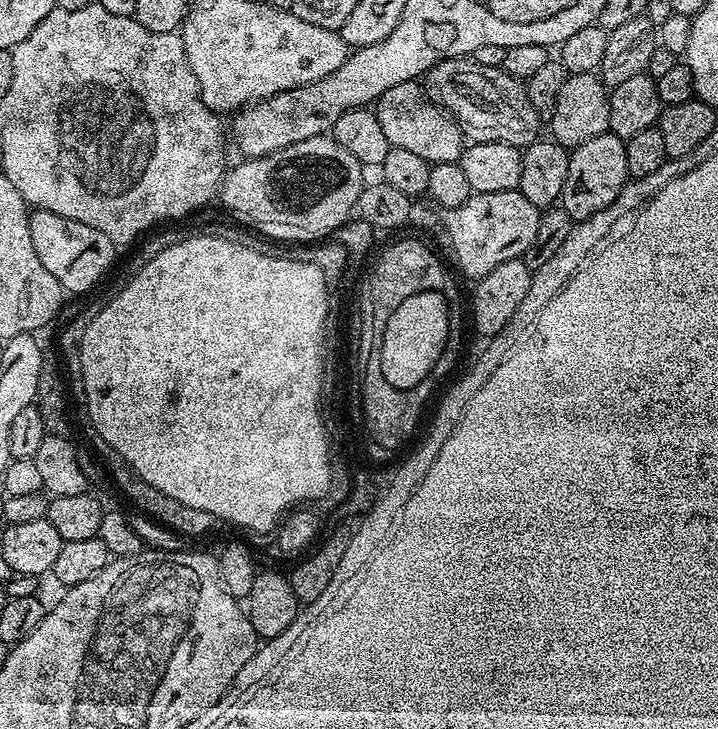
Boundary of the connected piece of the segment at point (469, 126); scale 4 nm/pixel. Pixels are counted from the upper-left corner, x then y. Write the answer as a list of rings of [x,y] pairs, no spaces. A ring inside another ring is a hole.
[[[475,58],[443,60],[428,69],[422,80],[422,87],[431,100],[439,104],[460,125],[460,131],[469,141],[477,144],[502,142],[523,150],[541,135],[542,118],[534,110],[534,102],[530,102],[527,87],[510,74],[506,74],[503,67],[482,66]]]

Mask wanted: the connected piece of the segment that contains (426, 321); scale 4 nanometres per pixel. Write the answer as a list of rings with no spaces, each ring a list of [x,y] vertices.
[[[443,291],[414,294],[414,298],[403,301],[398,310],[390,314],[382,334],[380,355],[382,374],[390,386],[415,388],[420,376],[430,374],[444,349],[449,347],[448,304],[444,301],[444,295]]]

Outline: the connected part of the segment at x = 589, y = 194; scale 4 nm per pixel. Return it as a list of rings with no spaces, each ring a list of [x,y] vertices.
[[[603,132],[598,138],[590,138],[590,142],[582,142],[577,148],[571,149],[566,170],[566,182],[562,185],[562,194],[558,201],[559,207],[570,214],[573,222],[590,218],[590,214],[598,214],[598,210],[606,210],[614,198],[622,190],[622,186],[630,179],[626,166],[626,143],[612,135],[611,132]]]

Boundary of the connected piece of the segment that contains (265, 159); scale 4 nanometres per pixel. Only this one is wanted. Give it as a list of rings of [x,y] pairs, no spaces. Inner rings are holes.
[[[331,135],[315,136],[314,138],[306,138],[302,142],[294,142],[290,146],[286,146],[282,150],[278,150],[274,154],[266,154],[265,156],[253,156],[244,158],[239,161],[241,164],[237,168],[229,167],[226,175],[218,189],[218,200],[224,203],[224,208],[233,216],[231,219],[237,225],[243,226],[249,230],[255,230],[259,235],[273,240],[282,240],[285,242],[316,242],[321,238],[331,237],[347,222],[353,213],[356,212],[356,203],[360,197],[360,189],[366,183],[366,177],[362,173],[362,165],[354,158],[354,154],[346,154],[346,150],[342,150],[342,146],[338,146],[338,142],[333,140]]]

